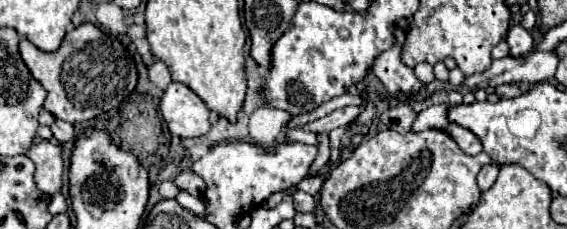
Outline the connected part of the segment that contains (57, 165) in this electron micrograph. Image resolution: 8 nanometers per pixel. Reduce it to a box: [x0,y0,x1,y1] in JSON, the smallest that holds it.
[28,141,64,195]

